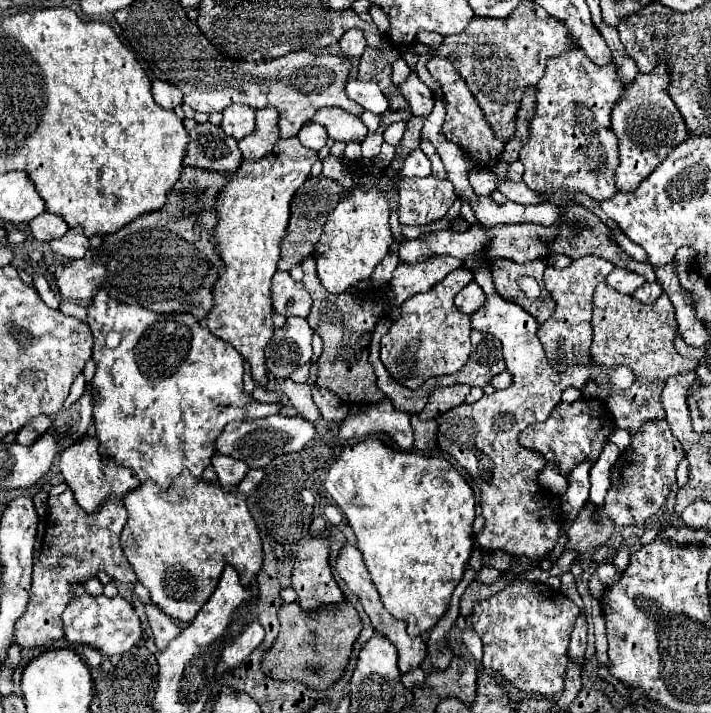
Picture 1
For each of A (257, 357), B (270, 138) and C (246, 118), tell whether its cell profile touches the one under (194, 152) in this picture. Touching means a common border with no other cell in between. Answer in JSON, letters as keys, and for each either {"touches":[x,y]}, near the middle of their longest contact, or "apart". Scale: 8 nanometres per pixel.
{"A":{"touches":[236,169]},"B":{"touches":[240,150]},"C":{"touches":[227,134]}}

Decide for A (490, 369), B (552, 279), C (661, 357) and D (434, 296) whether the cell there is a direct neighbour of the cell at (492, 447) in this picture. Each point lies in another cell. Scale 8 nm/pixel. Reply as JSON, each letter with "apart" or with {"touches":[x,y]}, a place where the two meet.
{"A":{"touches":[498,340]},"B":{"touches":[549,362]},"C":{"touches":[616,367]},"D":{"touches":[470,322]}}

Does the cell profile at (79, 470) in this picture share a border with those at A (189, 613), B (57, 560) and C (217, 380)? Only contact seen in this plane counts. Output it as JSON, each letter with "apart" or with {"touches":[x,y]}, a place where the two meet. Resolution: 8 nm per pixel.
{"A":{"touches":[130,491]},"B":{"touches":[84,510]},"C":{"touches":[116,464]}}

